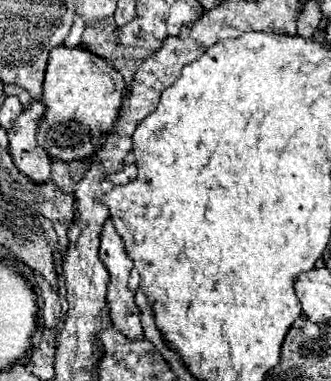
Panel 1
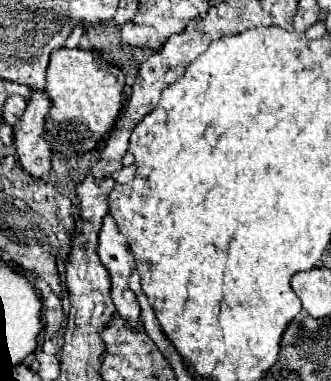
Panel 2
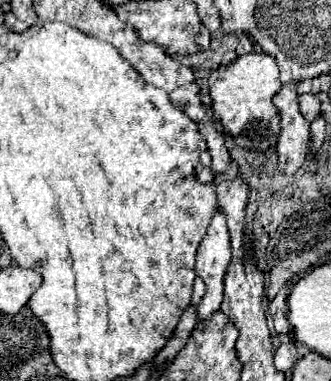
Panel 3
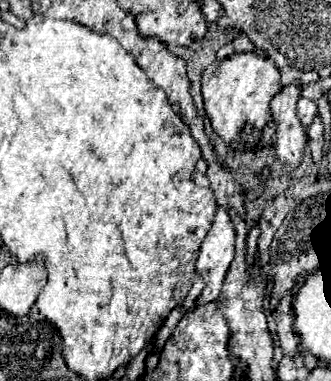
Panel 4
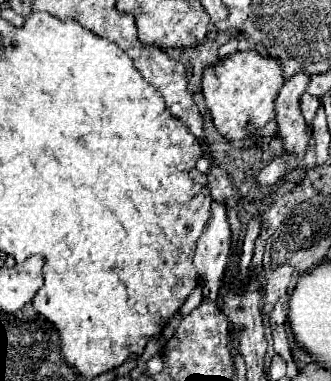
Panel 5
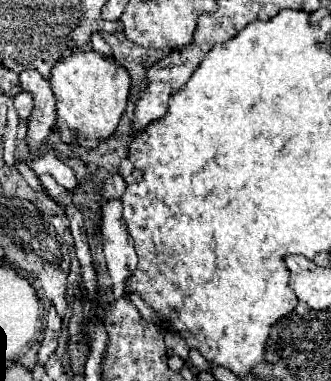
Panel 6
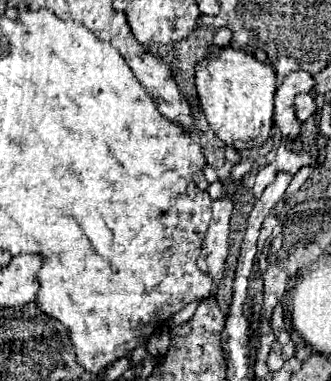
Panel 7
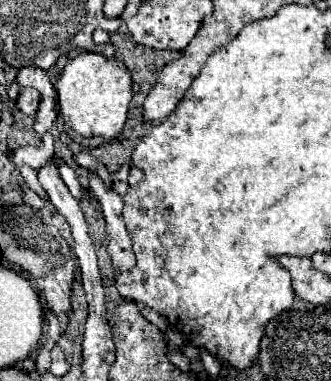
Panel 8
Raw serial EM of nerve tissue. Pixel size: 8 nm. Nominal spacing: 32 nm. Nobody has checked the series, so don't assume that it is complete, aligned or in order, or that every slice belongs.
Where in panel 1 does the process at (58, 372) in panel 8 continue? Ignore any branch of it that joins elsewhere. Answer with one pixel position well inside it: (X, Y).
(43, 366)

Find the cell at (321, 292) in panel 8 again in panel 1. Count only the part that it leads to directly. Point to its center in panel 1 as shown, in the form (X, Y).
(316, 289)

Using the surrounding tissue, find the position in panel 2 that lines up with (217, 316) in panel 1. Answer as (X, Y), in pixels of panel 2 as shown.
(212, 317)

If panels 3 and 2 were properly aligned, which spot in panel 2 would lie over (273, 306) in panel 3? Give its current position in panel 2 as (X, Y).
(59, 309)

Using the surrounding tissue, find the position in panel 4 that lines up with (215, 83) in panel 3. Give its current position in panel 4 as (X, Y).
(210, 80)

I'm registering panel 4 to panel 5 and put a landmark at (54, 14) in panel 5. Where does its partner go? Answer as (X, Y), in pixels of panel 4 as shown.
(53, 12)

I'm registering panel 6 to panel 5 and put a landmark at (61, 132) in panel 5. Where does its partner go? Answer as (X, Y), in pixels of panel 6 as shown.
(269, 132)

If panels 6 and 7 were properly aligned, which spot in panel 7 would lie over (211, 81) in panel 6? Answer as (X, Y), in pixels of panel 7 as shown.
(118, 80)

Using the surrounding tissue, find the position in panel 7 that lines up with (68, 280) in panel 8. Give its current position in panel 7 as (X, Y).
(262, 277)

